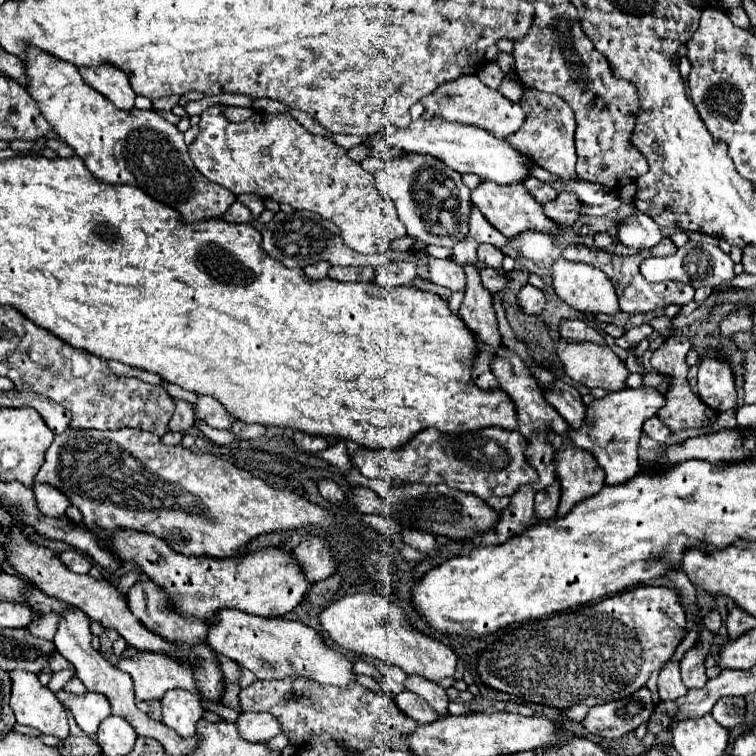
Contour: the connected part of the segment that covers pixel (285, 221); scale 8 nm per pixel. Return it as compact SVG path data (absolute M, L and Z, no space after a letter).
M306 210L292 212L292 214L286 214L286 212L274 214L274 218L262 226L262 248L272 258L286 264L288 268L296 268L296 266L304 268L304 266L316 264L320 260L326 260L334 266L374 266L376 268L376 266L396 262L402 258L402 254L396 250L386 250L386 252L370 254L370 256L354 252L342 244L340 230L330 220L324 220L318 214L306 212Z

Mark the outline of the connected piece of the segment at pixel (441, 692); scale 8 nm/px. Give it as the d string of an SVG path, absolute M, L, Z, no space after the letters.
M410 676L404 686L406 686L406 690L422 696L440 716L448 716L450 698L442 686L438 686L436 682L430 682L430 680L422 680L420 676Z

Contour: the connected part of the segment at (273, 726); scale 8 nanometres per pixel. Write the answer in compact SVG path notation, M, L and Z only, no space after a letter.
M242 712L236 720L238 734L248 742L268 742L276 734L280 734L280 724L270 714L254 714L254 712Z

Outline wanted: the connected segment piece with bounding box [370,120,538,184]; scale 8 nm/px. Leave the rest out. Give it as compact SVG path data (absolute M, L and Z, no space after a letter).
M412 120L410 126L398 130L392 136L382 138L370 138L370 150L374 158L388 158L394 156L390 150L402 150L402 152L418 152L418 154L432 154L438 160L442 160L446 166L454 168L456 172L472 172L478 174L482 180L494 180L496 184L516 184L524 182L530 176L530 170L538 166L532 156L526 156L524 152L518 152L506 138L496 138L492 132L484 132L476 126L462 126L448 120Z

